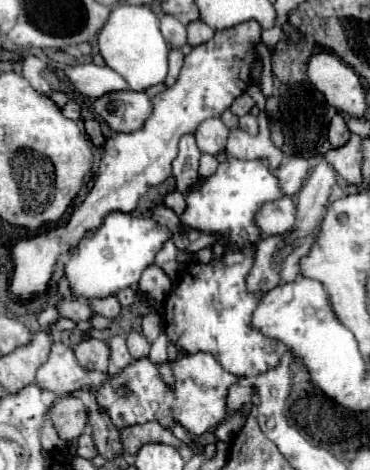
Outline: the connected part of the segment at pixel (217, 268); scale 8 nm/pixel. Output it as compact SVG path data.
M227 247L221 261L211 261L209 265L187 263L179 271L163 305L163 323L169 341L185 353L209 351L233 375L259 375L275 367L283 351L287 351L283 343L261 335L249 325L251 313L263 297L263 293L247 293L245 289L245 275L253 265L253 253L255 247L243 251Z

